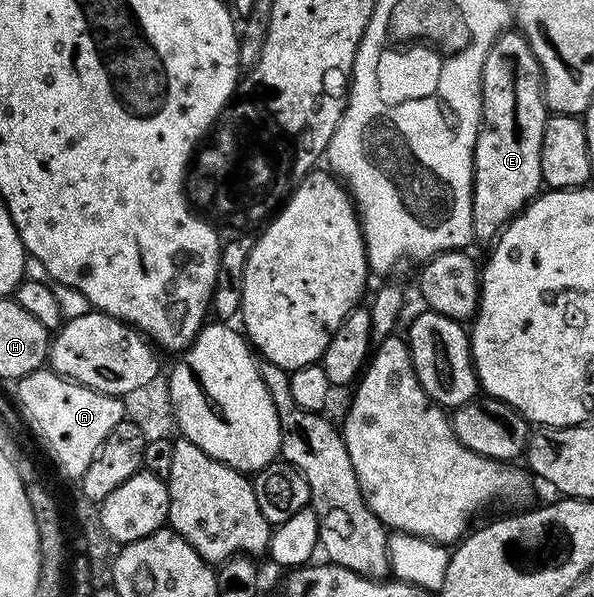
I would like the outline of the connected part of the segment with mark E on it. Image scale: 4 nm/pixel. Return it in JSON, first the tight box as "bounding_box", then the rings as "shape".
{"bounding_box":[472,30,549,244],"shape":[[[505,30],[496,38],[480,78],[480,132],[472,154],[472,239],[491,244],[511,219],[523,211],[537,195],[541,194],[542,177],[542,133],[548,120],[549,110],[544,102],[540,66],[524,40],[515,30]]]}

